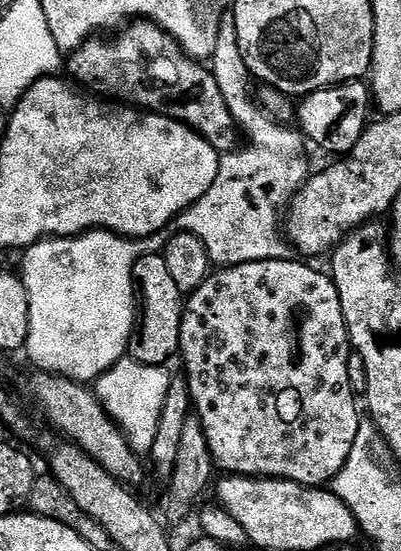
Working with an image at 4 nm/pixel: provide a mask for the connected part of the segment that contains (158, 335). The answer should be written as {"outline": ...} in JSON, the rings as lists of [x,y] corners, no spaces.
{"outline":[[[162,253],[140,254],[131,269],[131,278],[135,282],[137,317],[135,327],[131,329],[127,354],[133,361],[146,366],[167,366],[170,358],[179,354],[184,291],[177,288],[177,280],[173,280]]]}

